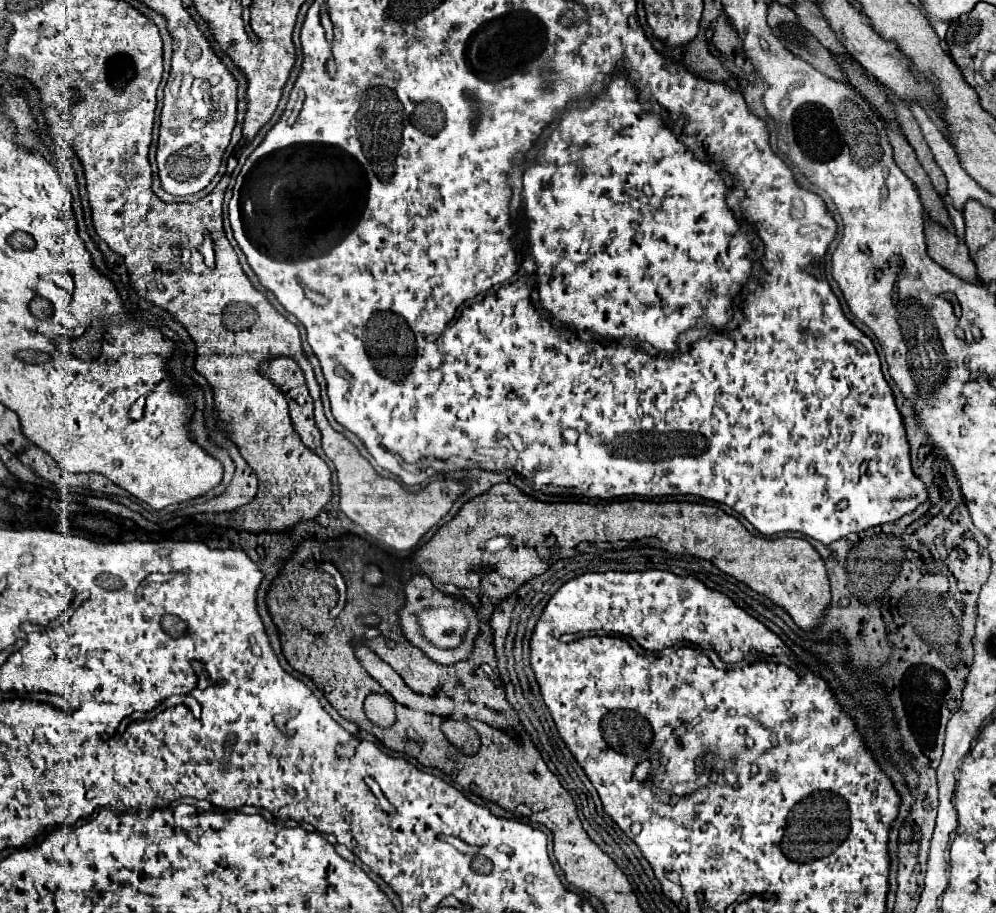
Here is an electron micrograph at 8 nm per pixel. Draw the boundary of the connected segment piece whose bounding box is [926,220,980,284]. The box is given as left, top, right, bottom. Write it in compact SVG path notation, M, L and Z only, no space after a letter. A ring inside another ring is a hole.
M928 220L926 222L926 244L928 244L930 258L938 262L942 268L950 270L964 282L970 282L970 284L980 282L976 274L976 264L972 262L966 244L960 242L954 232L946 228L942 230L940 224Z

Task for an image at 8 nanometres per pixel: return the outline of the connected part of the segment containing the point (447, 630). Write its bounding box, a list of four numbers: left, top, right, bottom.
[418,608,466,650]

